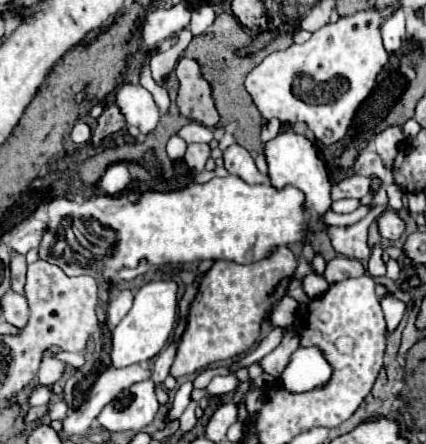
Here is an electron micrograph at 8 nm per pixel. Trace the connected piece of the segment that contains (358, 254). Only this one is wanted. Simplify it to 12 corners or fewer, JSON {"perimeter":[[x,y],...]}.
{"perimeter":[[387,204],[351,226],[328,226],[336,252],[368,260],[368,228]]}

